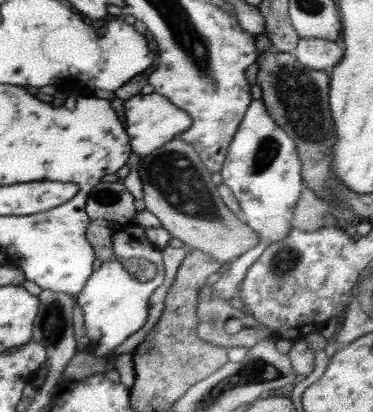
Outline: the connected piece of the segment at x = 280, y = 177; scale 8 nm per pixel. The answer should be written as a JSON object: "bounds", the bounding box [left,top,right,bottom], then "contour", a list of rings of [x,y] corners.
{"bounds":[211,99,303,299],"contour":[[[252,99],[229,144],[227,160],[219,173],[237,198],[245,223],[256,232],[258,245],[236,258],[231,268],[211,280],[211,288],[220,299],[232,299],[248,270],[266,248],[288,237],[292,229],[293,210],[303,189],[300,172],[301,162],[292,137],[274,122],[262,99]]]}

